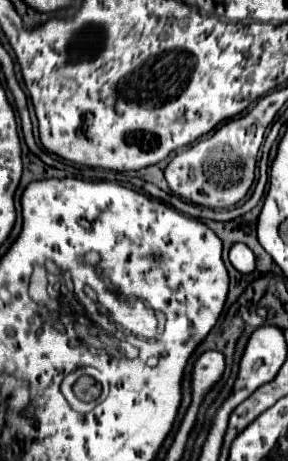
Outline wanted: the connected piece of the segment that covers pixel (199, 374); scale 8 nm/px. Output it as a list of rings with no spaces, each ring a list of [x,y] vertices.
[[[206,351],[195,361],[192,401],[178,431],[181,431],[181,427],[187,425],[190,435],[196,425],[201,402],[205,399],[205,395],[211,391],[211,387],[221,381],[223,373],[225,373],[225,355],[221,355],[218,351]]]

